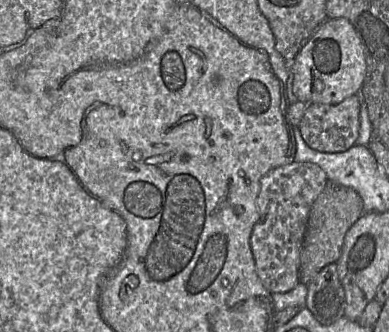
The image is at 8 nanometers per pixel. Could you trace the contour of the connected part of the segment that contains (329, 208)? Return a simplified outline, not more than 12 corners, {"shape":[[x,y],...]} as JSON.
{"shape":[[328,181],[312,205],[299,283],[341,256],[363,215],[351,187]]}

